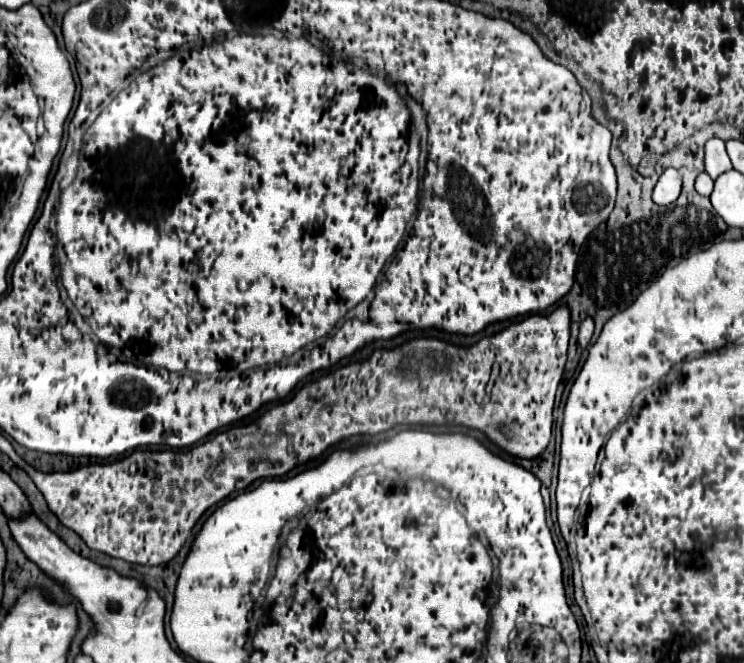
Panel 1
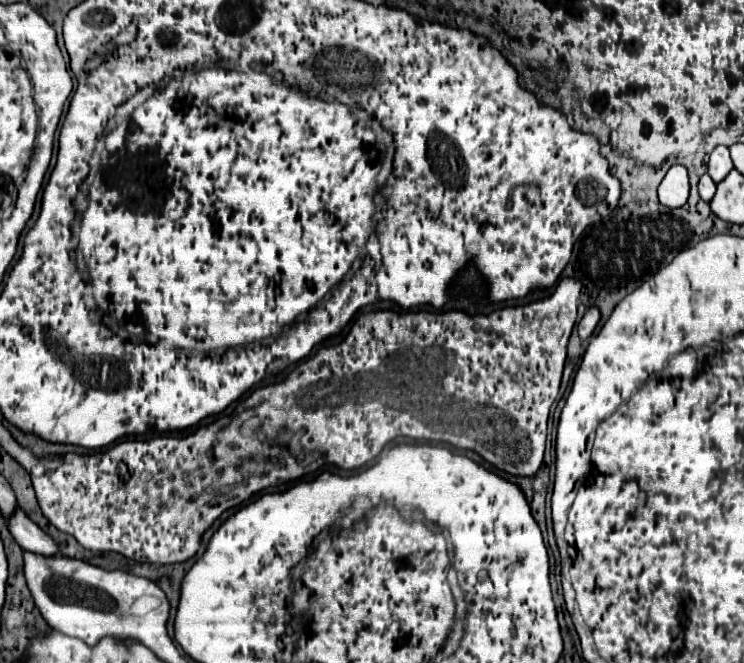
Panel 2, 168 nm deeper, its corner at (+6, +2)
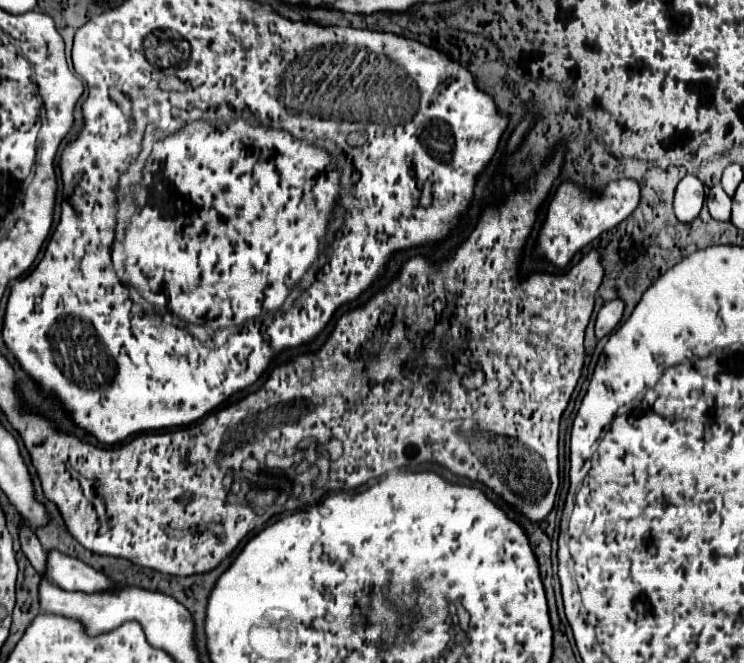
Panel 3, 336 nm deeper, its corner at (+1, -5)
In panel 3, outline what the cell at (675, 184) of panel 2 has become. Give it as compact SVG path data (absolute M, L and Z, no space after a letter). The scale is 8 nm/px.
M687 175L681 179L681 183L677 185L675 191L675 215L679 221L689 223L693 221L703 207L705 201L705 191L703 191L703 183L695 177L695 175Z

